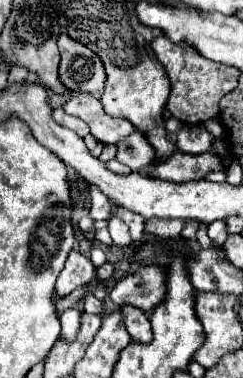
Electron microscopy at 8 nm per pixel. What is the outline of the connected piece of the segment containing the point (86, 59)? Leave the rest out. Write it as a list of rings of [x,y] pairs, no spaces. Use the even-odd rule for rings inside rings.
[[[66,32],[58,38],[60,48],[60,82],[72,92],[90,92],[96,94],[104,90],[106,74],[102,60],[88,50],[84,44],[72,40]]]

